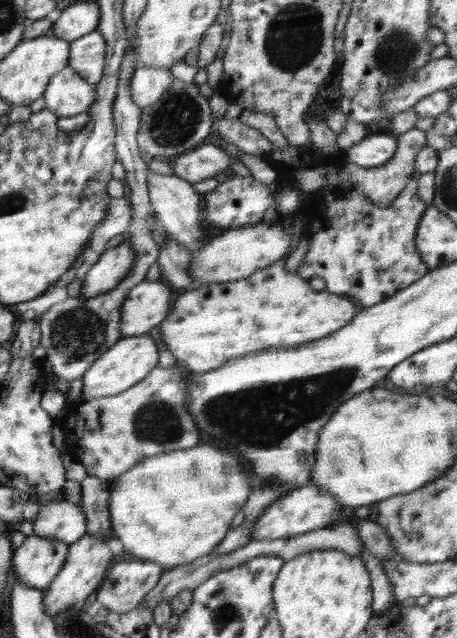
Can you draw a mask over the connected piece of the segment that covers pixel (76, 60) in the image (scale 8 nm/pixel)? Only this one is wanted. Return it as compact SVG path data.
M98 31L70 42L68 65L89 83L97 84L104 77L106 40Z

